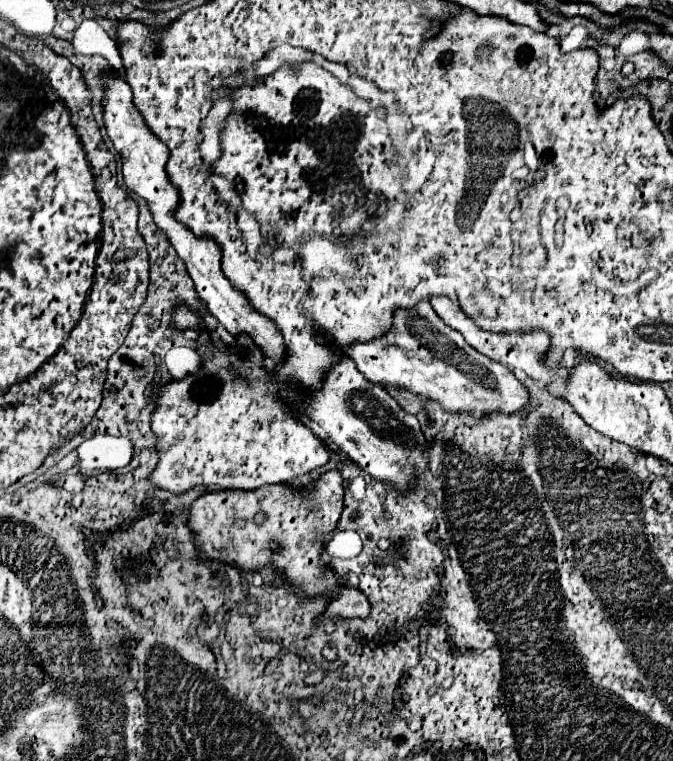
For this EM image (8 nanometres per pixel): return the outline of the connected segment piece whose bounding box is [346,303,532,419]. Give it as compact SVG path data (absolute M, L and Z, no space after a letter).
M420 303L416 309L400 309L400 313L396 313L396 329L392 329L388 337L380 337L380 341L370 341L370 343L356 343L348 347L346 353L356 361L356 367L360 369L360 373L368 377L368 381L382 387L386 385L402 387L414 395L428 397L440 403L442 409L448 413L460 413L460 415L470 415L472 419L484 419L490 413L512 415L516 411L526 409L532 401L528 389L524 387L522 381L516 379L512 369L508 369L504 363L484 357L472 345L468 345L466 339L456 329L448 327L436 315L430 303Z

